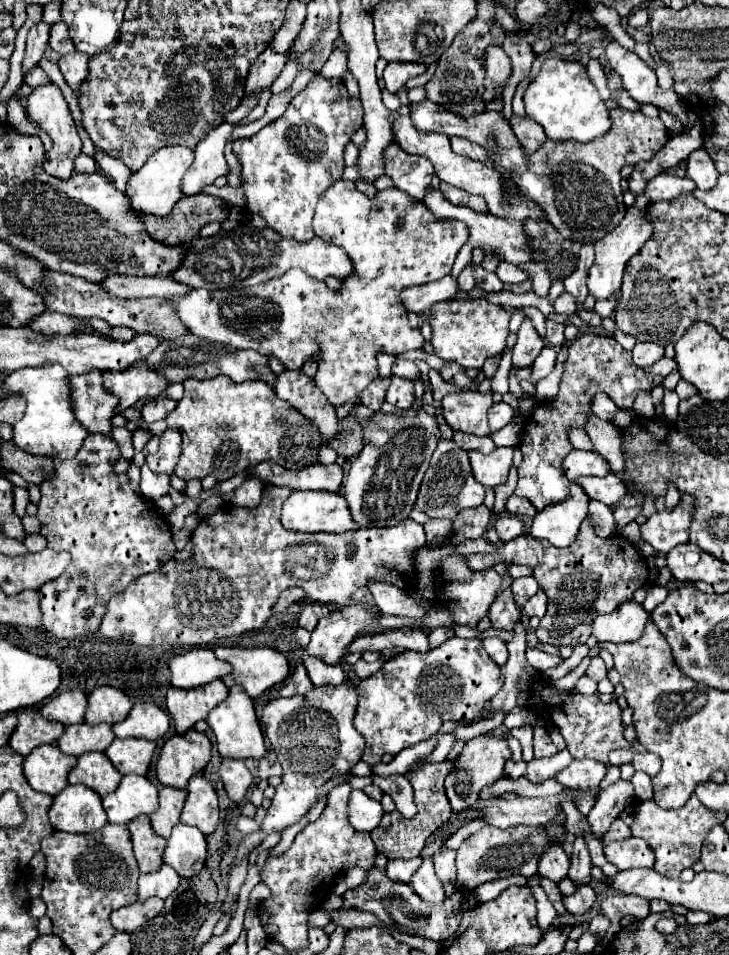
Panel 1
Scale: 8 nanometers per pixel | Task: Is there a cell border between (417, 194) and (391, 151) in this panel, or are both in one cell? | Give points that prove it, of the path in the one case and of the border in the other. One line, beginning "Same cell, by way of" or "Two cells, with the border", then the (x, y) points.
Same cell, by way of (398, 182)

